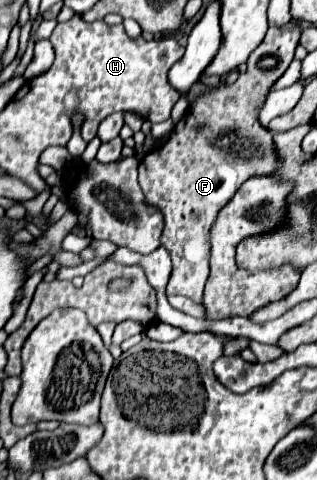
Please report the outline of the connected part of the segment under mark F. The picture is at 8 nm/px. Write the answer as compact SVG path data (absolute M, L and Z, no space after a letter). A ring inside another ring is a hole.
M270 26L262 44L250 54L248 70L230 86L218 86L202 94L192 102L186 116L174 126L170 140L164 146L150 150L140 160L140 186L146 196L146 204L156 206L164 214L162 230L162 248L170 252L172 258L172 276L166 286L166 296L180 294L192 300L202 300L204 284L208 280L208 260L210 260L210 240L208 230L214 224L218 210L236 194L242 182L252 176L264 176L274 168L274 150L270 132L258 122L258 108L262 106L270 86L286 72L294 58L294 50L300 40L300 28L278 28ZM198 124L204 124L206 130L196 130Z

